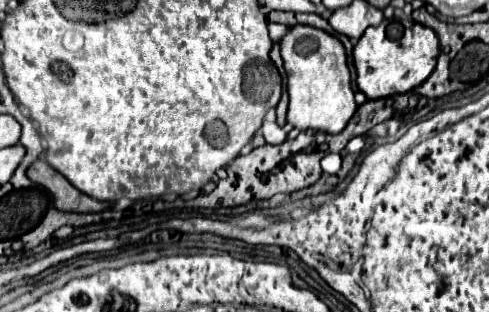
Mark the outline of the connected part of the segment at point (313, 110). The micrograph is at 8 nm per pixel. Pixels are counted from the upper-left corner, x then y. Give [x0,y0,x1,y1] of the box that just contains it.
[280,25,356,133]

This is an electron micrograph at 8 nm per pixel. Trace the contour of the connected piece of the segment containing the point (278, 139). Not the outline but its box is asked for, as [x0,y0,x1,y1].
[262,111,286,145]

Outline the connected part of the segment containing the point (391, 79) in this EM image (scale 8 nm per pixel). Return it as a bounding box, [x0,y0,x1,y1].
[352,19,438,101]

